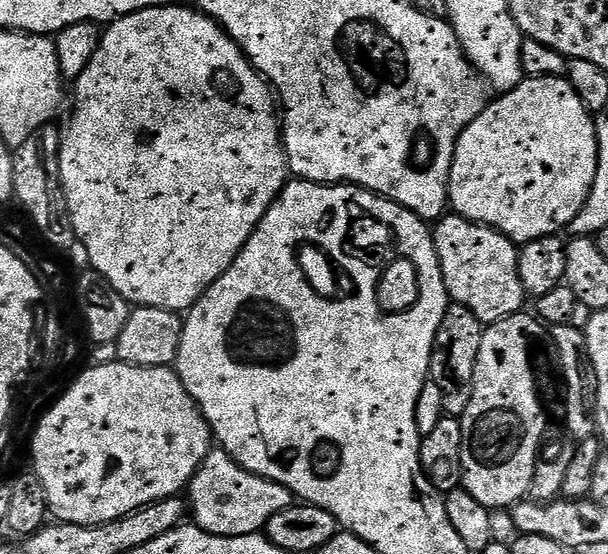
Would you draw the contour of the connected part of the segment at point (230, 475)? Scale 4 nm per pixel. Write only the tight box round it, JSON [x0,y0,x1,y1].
[186,446,294,536]

